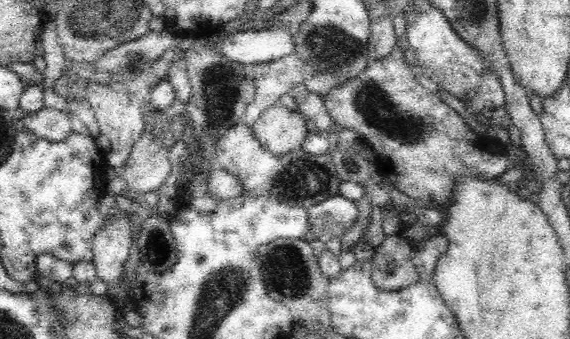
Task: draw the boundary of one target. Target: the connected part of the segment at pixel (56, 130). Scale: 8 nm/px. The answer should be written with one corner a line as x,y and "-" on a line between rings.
44,106
36,112
26,113
22,121
23,128
30,134
50,139
52,142
62,142
68,134
73,132
70,116
64,109

